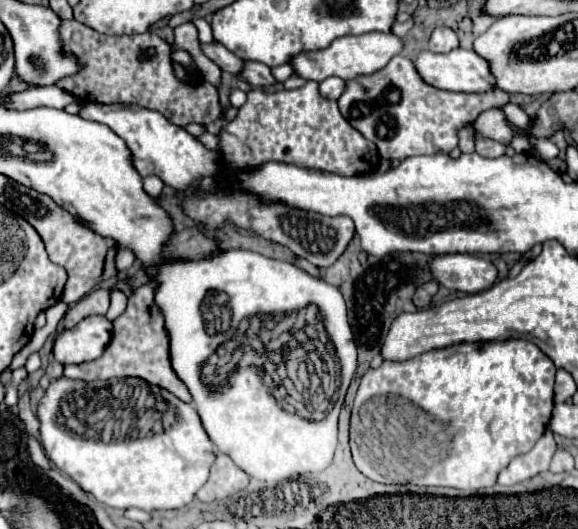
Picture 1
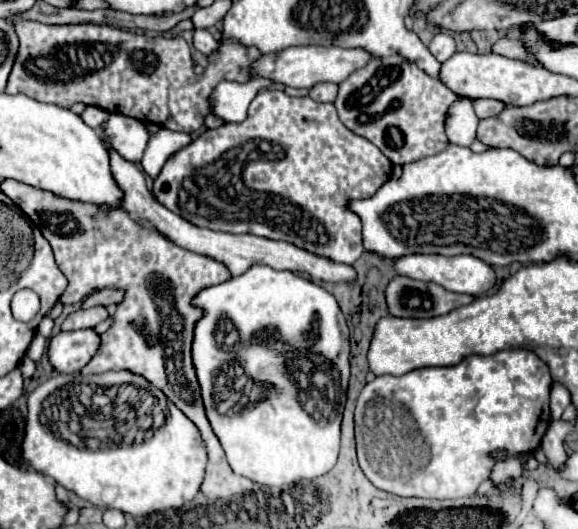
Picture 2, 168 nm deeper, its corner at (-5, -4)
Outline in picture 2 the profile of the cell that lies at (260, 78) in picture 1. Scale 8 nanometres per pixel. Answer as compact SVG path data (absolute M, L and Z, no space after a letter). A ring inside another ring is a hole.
M18 21L14 23L16 27L16 33L20 37L20 51L18 51L18 57L16 57L16 63L12 67L12 73L10 73L10 79L8 79L8 87L6 87L6 93L24 93L36 101L44 101L44 103L54 103L54 105L60 105L60 107L70 107L72 103L84 103L84 105L96 105L108 113L122 113L122 115L128 115L128 117L134 117L134 119L140 119L144 123L156 123L160 127L166 127L166 129L172 129L172 131L184 131L184 133L194 133L198 131L202 125L204 125L204 119L210 115L210 93L214 91L214 87L218 85L218 81L226 79L226 81L250 81L254 75L250 73L250 67L252 63L256 61L256 57L260 55L256 49L248 49L236 41L220 41L220 51L214 53L210 57L210 65L206 69L206 73L202 75L196 75L192 71L192 57L190 57L190 47L186 45L186 41L182 37L146 37L146 35L138 35L138 33L130 33L130 31L122 31L122 29L116 29L116 27L110 27L110 25L96 25L96 23L80 23L80 25L42 25L42 23L36 23L36 21Z

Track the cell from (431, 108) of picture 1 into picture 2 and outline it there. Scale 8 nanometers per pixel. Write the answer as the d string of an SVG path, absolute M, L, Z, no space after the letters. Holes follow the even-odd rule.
M400 55L376 57L338 87L334 105L340 121L356 135L372 141L394 165L436 155L450 145L444 125L446 113L458 101L458 95Z

